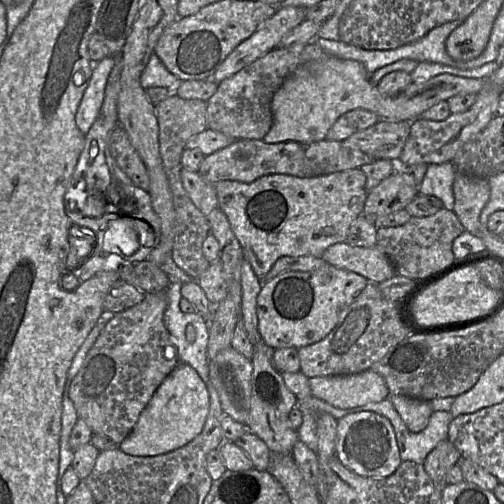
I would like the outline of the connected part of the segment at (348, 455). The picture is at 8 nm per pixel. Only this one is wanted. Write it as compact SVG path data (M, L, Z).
M374 412L351 413L338 420L335 456L346 468L362 477L388 477L402 463L391 422Z

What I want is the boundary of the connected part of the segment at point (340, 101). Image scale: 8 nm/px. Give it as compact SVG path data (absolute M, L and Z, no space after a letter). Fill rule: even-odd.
M327 55L298 67L275 91L271 103L273 124L262 140L268 144L313 143L325 140L336 120L354 109L369 110L382 120L411 122L440 101L447 101L460 94L477 94L482 89L484 81L485 79L481 78L439 74L422 82L412 81L399 94L386 96L371 82L370 74L362 63Z

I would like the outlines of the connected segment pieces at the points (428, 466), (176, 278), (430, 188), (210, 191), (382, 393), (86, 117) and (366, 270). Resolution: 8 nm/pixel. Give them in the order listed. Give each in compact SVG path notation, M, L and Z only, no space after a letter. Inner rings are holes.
M448 440L440 442L426 457L423 467L434 485L443 490L449 469L461 460L460 452Z
M168 257L159 268L167 274L171 283L164 290L168 299L168 305L164 313L164 324L170 334L172 343L177 348L179 363L190 365L205 383L211 383L208 374L207 348L209 331L207 321L198 311L195 313L184 313L179 308L179 301L182 298L180 293L181 284L188 282L191 278L174 263L171 257Z
M453 162L428 164L425 176L418 188L419 194L432 195L439 198L444 208L453 211L453 182L457 169Z
M182 167L181 181L191 201L205 216L219 207L215 186L197 172Z
M368 369L351 375L309 378L311 395L339 409L351 409L389 398L384 378Z
M113 56L94 62L89 84L78 106L75 122L83 134L87 134L93 123L101 116L108 77L115 65Z
M345 242L336 243L328 247L321 258L334 267L357 273L377 283L396 274L391 261L377 246L365 248Z

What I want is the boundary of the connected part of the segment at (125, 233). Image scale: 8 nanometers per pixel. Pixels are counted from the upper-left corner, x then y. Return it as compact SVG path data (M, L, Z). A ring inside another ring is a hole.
M118 216L108 222L101 234L101 242L109 248L109 252L124 257L146 243L149 230L150 226L141 219Z

